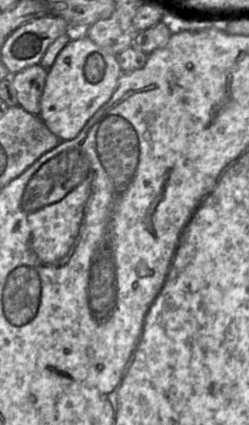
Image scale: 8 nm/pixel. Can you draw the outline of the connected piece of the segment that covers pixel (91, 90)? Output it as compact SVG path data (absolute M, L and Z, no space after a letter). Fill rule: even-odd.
M77 35L48 69L39 117L61 141L74 139L88 120L109 101L122 73L117 55L108 53L85 35Z

